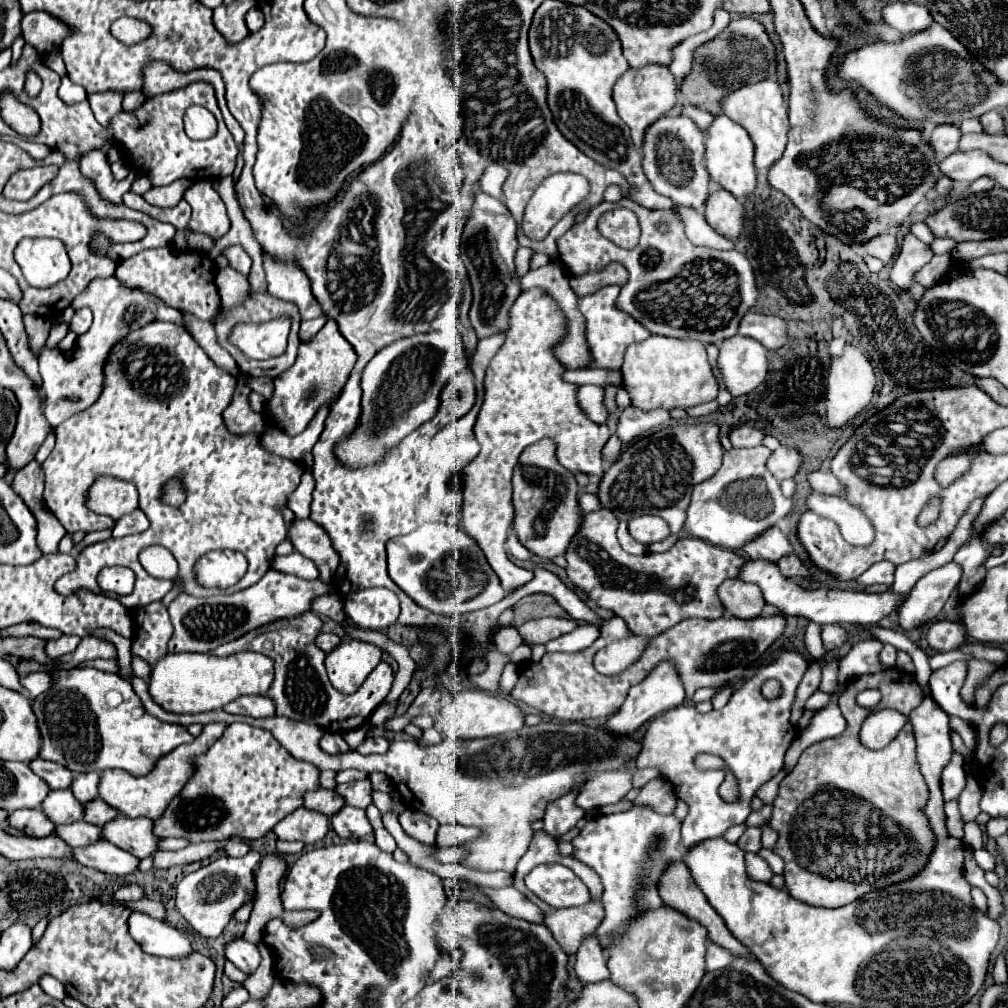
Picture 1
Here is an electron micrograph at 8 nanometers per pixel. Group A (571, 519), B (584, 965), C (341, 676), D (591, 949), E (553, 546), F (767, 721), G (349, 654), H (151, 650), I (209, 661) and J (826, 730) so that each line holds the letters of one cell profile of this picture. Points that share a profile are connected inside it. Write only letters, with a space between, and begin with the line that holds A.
A E
B D
C G
F
H
I
J

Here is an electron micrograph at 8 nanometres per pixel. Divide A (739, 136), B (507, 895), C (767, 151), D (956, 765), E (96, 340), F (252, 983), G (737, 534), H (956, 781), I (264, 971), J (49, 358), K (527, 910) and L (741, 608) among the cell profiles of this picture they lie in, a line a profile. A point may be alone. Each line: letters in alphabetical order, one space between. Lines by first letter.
A
B K
C
D H
E J
F I
G
L

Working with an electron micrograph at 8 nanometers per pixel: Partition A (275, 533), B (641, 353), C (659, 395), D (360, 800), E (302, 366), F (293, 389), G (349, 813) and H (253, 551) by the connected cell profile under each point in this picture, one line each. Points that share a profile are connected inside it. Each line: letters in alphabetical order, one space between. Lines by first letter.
A H
B C
D
E F
G

